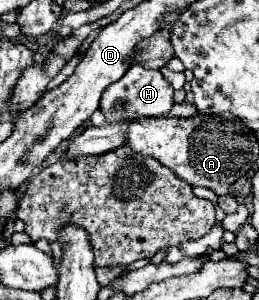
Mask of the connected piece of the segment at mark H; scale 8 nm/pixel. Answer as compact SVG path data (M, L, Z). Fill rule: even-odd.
M135 63L119 81L107 87L99 109L103 111L107 123L119 123L137 117L163 117L169 113L171 103L173 103L173 87L167 83L167 79L159 71L151 71Z

